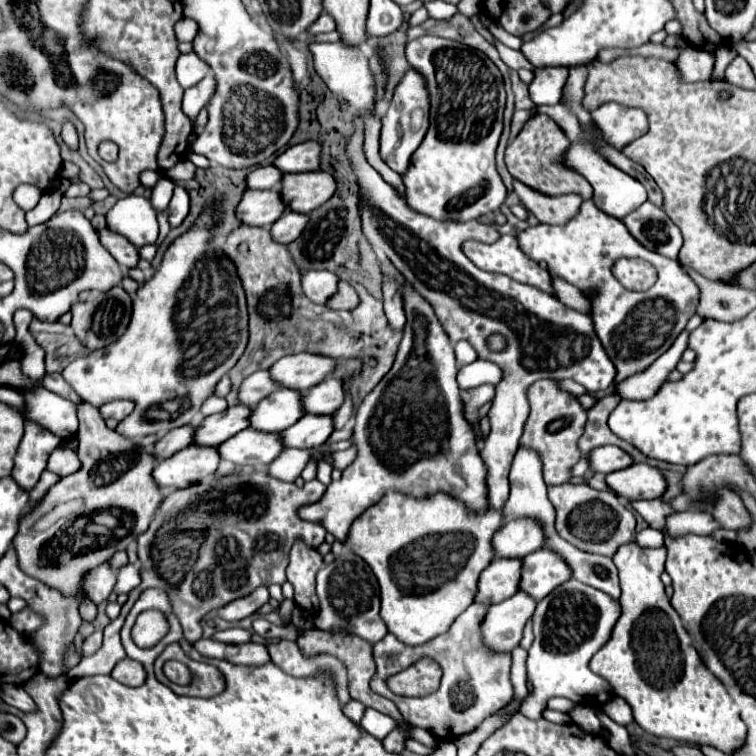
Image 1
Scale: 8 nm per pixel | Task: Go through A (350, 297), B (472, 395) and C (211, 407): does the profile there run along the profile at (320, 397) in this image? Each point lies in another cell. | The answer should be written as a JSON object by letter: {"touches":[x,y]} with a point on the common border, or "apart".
{"A":"apart","B":"apart","C":"apart"}

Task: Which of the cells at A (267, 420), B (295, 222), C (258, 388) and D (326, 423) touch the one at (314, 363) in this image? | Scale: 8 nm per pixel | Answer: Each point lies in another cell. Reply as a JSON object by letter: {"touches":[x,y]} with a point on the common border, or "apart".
{"A":{"touches":[292,388]},"B":"apart","C":{"touches":[274,378]},"D":"apart"}

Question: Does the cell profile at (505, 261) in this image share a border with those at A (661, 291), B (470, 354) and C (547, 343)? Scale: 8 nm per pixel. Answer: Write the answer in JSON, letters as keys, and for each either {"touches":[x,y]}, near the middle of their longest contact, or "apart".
{"A":{"touches":[525,252]},"B":"apart","C":{"touches":[498,272]}}

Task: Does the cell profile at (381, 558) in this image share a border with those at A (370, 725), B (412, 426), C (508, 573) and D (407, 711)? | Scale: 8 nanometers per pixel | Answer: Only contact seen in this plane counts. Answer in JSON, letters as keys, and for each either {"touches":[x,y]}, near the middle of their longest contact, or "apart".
{"A":"apart","B":{"touches":[415,498]},"C":{"touches":[479,577]},"D":{"touches":[434,636]}}

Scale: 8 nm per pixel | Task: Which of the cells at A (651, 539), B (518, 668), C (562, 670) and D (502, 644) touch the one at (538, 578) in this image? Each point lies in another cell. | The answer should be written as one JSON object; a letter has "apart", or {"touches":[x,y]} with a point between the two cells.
{"A":"apart","B":"apart","C":{"touches":[554,588]},"D":{"touches":[529,594]}}

